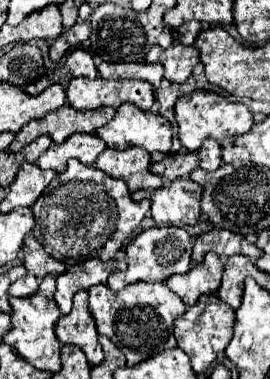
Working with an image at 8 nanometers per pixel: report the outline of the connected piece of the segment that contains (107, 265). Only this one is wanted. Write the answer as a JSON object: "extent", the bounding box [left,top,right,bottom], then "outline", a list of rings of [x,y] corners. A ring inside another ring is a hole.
{"extent":[55,259,121,315],"outline":[[[87,259],[85,263],[73,265],[67,273],[57,277],[57,291],[55,291],[55,301],[59,309],[67,315],[71,311],[71,301],[73,295],[81,289],[89,289],[93,285],[105,283],[107,277],[115,271],[121,271],[121,263],[111,259],[111,261],[99,261],[99,259]]]}

